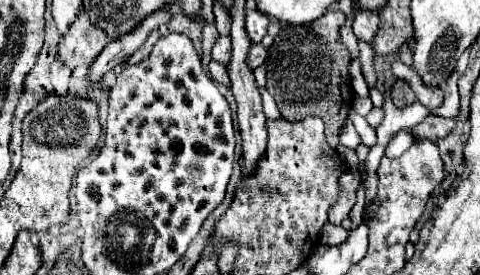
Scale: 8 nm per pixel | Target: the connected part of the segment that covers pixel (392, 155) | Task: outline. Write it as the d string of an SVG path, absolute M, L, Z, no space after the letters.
M402 129L402 131L398 131L398 133L388 141L388 145L386 145L386 149L384 149L384 155L386 155L388 159L396 159L396 157L402 155L412 143L414 143L414 137L412 137L410 129Z

